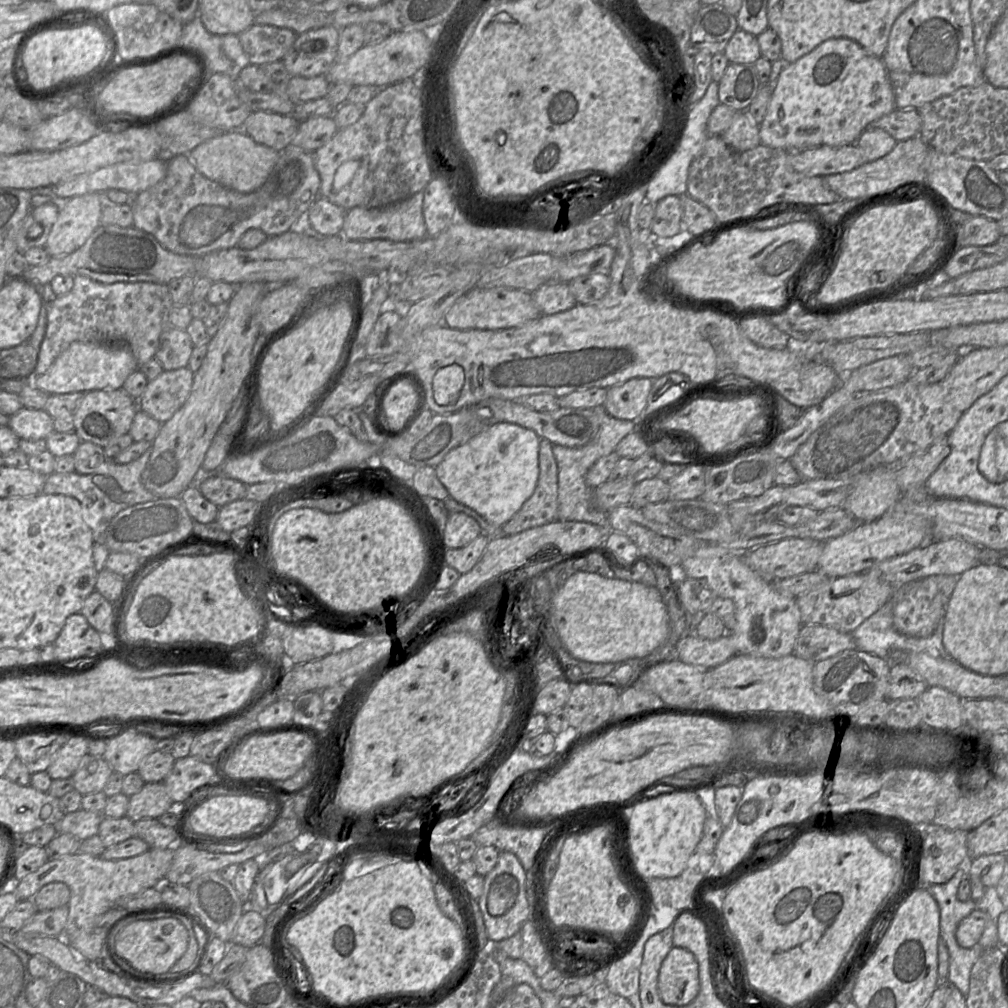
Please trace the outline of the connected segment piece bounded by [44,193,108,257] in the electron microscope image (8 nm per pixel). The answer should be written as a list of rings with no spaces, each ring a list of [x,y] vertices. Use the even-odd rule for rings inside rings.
[[[90,193],[59,201],[57,220],[44,248],[50,257],[70,254],[81,247],[101,224],[105,193]]]

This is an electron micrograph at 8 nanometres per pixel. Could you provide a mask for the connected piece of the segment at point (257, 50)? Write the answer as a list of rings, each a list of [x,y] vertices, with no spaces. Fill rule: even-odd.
[[[254,23],[238,37],[250,64],[264,65],[282,60],[297,34],[288,28]]]

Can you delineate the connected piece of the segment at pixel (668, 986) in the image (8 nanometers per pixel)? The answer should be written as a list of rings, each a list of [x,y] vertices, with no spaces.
[[[673,947],[661,964],[658,993],[665,1004],[685,1006],[700,991],[699,965],[688,949]]]

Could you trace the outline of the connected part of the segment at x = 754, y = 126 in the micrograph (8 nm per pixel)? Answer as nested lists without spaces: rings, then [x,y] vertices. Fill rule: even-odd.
[[[746,111],[736,114],[733,123],[721,137],[736,152],[745,152],[761,144],[759,124]]]

